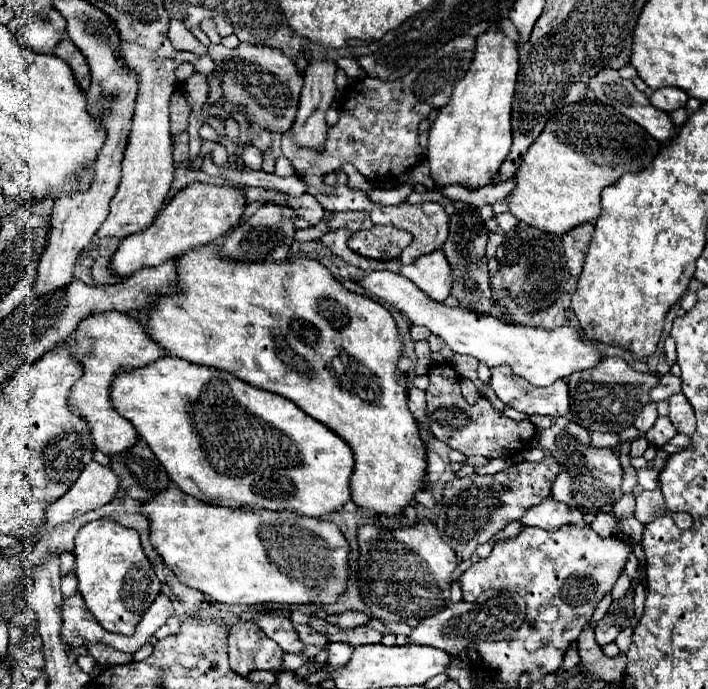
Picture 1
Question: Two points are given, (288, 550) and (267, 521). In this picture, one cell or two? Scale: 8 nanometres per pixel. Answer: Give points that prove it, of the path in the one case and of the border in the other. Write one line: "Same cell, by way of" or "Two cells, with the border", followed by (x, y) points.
Same cell, by way of (273, 539)

